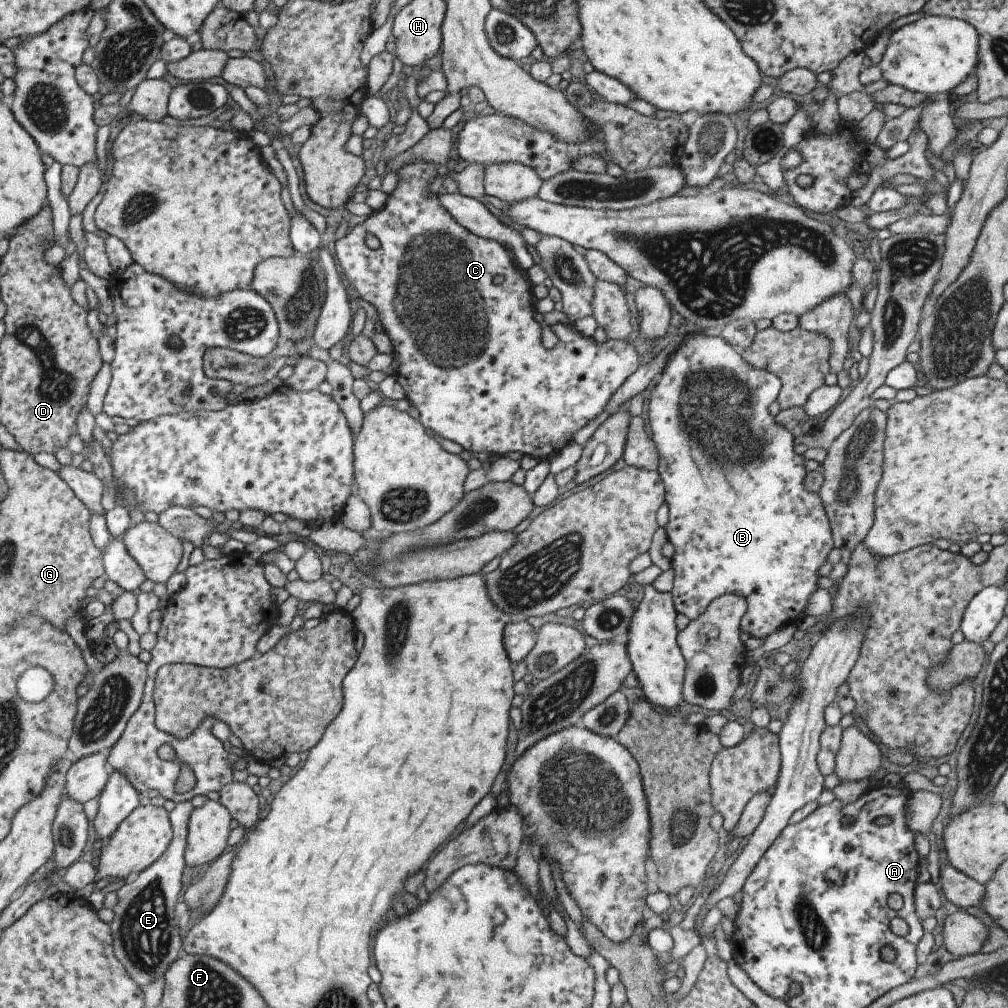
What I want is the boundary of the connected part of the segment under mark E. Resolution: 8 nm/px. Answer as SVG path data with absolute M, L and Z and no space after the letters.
M189 800L175 803L173 810L168 813L171 826L171 841L163 854L151 862L133 882L123 884L117 894L118 902L111 908L113 910L113 922L111 938L113 938L113 954L119 960L119 964L129 972L131 980L139 984L139 988L151 984L153 980L164 976L165 970L178 959L181 952L182 939L177 928L177 922L173 918L173 909L177 903L177 896L181 890L181 875L185 865L187 820L193 806Z

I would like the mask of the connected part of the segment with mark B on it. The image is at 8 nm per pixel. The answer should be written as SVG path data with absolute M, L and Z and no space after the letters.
M681 324L677 328L679 333L687 336L681 346L669 356L665 362L665 368L661 374L651 383L649 390L649 402L647 402L647 424L651 430L651 440L655 444L655 451L659 456L657 464L657 474L661 478L664 489L664 504L667 506L668 518L665 524L665 534L667 541L674 548L670 559L671 571L673 572L672 588L670 591L673 610L676 614L683 614L691 620L698 618L709 602L721 594L739 594L745 598L745 614L741 616L739 630L745 632L751 638L765 640L770 634L786 627L788 624L797 624L797 621L805 616L805 608L810 595L819 589L817 579L819 567L823 562L827 562L829 550L833 550L833 540L831 537L830 523L823 511L823 504L817 496L817 492L808 492L804 488L804 477L806 474L803 454L795 454L793 451L793 440L795 438L790 430L785 429L780 424L774 422L777 394L780 392L780 381L764 369L749 366L743 356L734 347L731 347L721 336L711 336L703 333L697 326L695 330L687 332L687 326Z

